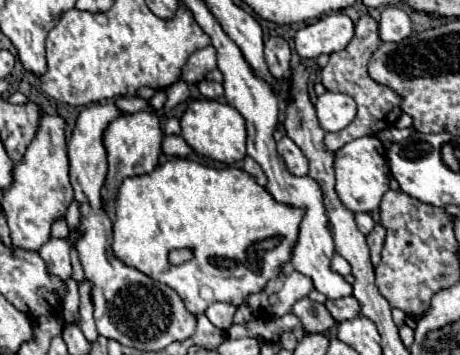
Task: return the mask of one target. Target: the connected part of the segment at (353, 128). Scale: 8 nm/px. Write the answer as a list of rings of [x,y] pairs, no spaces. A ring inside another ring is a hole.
[[[361,16],[359,22],[355,24],[355,36],[349,42],[349,46],[343,52],[335,52],[331,54],[329,62],[325,68],[321,68],[321,84],[329,90],[329,92],[341,92],[351,96],[357,102],[357,118],[339,132],[327,134],[325,136],[325,148],[329,152],[339,150],[343,144],[355,140],[355,138],[363,138],[363,136],[377,136],[379,132],[393,128],[395,122],[401,116],[401,96],[391,90],[389,86],[381,86],[379,82],[373,82],[373,78],[369,78],[367,72],[367,64],[369,58],[373,56],[373,50],[377,50],[379,46],[379,32],[377,32],[377,22],[371,16]]]

